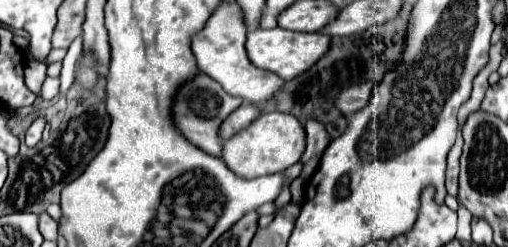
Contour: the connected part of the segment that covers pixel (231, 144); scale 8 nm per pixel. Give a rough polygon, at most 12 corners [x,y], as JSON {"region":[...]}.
{"region":[[269,112],[223,144],[223,162],[243,178],[299,162],[305,130]]}

